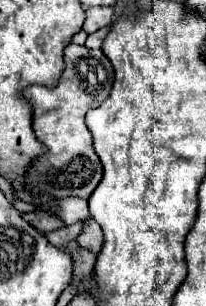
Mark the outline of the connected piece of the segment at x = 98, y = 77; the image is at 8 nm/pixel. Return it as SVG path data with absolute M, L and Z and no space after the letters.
M69 44L65 48L65 72L59 84L55 88L29 86L25 90L25 96L31 100L35 110L35 136L49 148L49 152L39 156L27 172L27 186L31 192L49 194L57 200L67 196L91 196L103 176L103 166L93 150L93 140L89 136L89 128L85 126L85 114L109 96L111 86L113 66L103 50L89 50L85 46Z

